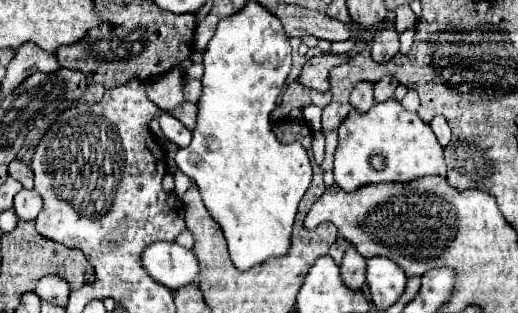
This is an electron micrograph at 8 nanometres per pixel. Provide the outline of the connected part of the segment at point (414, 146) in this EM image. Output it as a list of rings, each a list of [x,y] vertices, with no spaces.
[[[397,100],[375,104],[367,114],[349,112],[339,126],[339,146],[335,152],[335,184],[353,192],[375,182],[411,182],[429,174],[445,178],[443,148],[429,124],[421,122],[417,112],[407,112]]]

